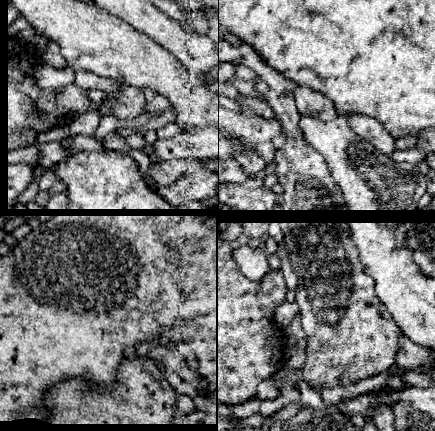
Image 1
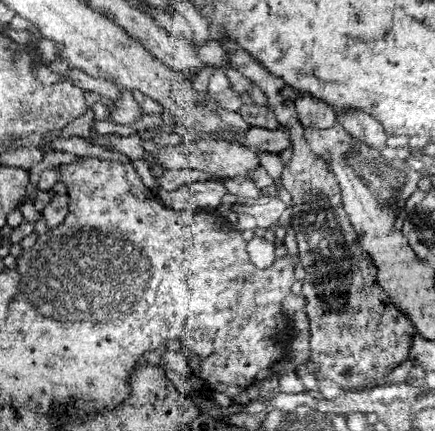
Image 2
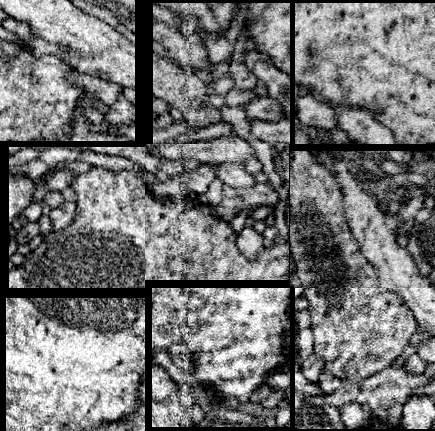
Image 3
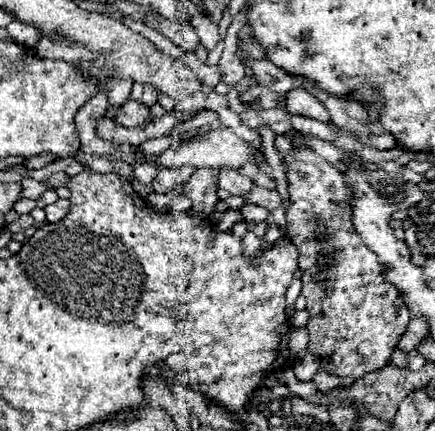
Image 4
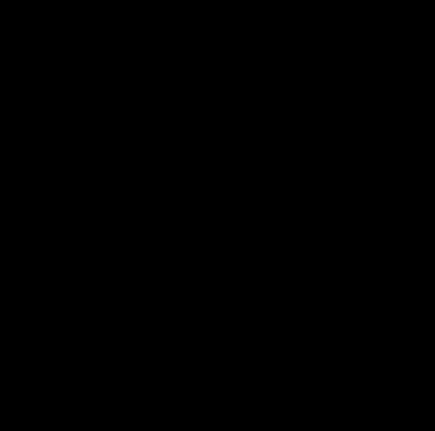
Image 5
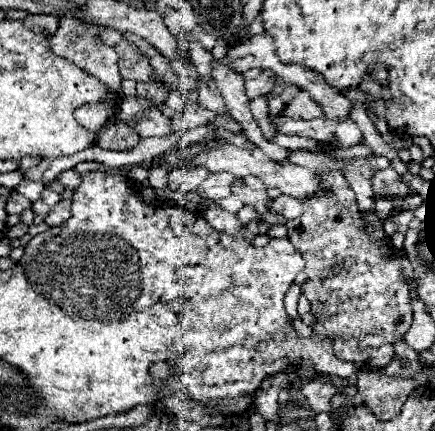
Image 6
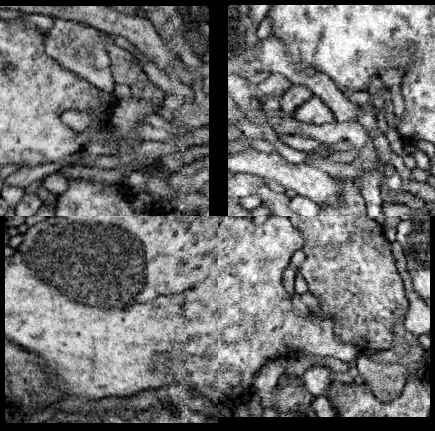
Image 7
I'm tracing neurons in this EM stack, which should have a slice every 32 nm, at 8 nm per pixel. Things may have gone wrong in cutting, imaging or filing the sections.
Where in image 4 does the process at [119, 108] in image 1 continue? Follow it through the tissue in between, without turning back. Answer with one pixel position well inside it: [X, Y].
[132, 115]

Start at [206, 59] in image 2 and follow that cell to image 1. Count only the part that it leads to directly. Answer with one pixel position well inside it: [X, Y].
[351, 336]

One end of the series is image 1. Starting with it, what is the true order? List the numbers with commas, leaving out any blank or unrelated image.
1, 2, 3, 4, 6, 7

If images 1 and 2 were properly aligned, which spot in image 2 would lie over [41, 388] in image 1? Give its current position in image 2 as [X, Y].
[42, 405]

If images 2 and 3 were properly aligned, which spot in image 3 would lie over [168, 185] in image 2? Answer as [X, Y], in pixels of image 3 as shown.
[159, 177]

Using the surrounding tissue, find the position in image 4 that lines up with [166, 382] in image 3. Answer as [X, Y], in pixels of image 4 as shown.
[164, 388]

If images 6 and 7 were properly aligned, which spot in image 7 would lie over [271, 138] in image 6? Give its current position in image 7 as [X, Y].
[286, 141]

